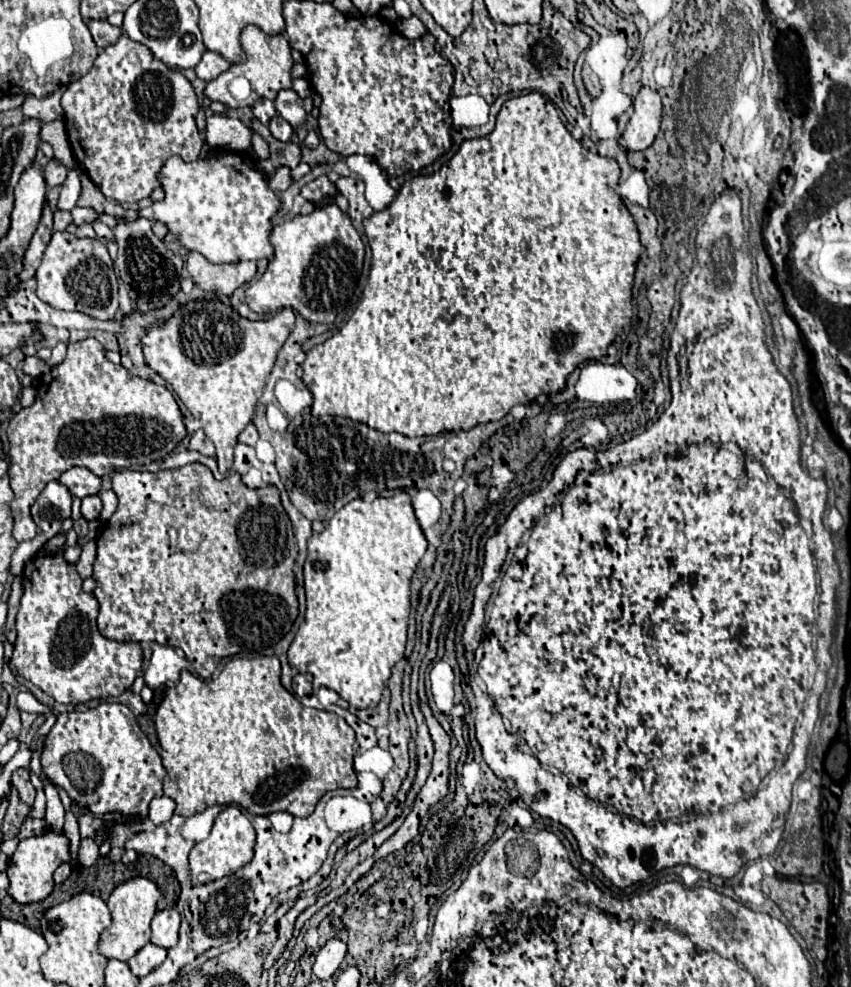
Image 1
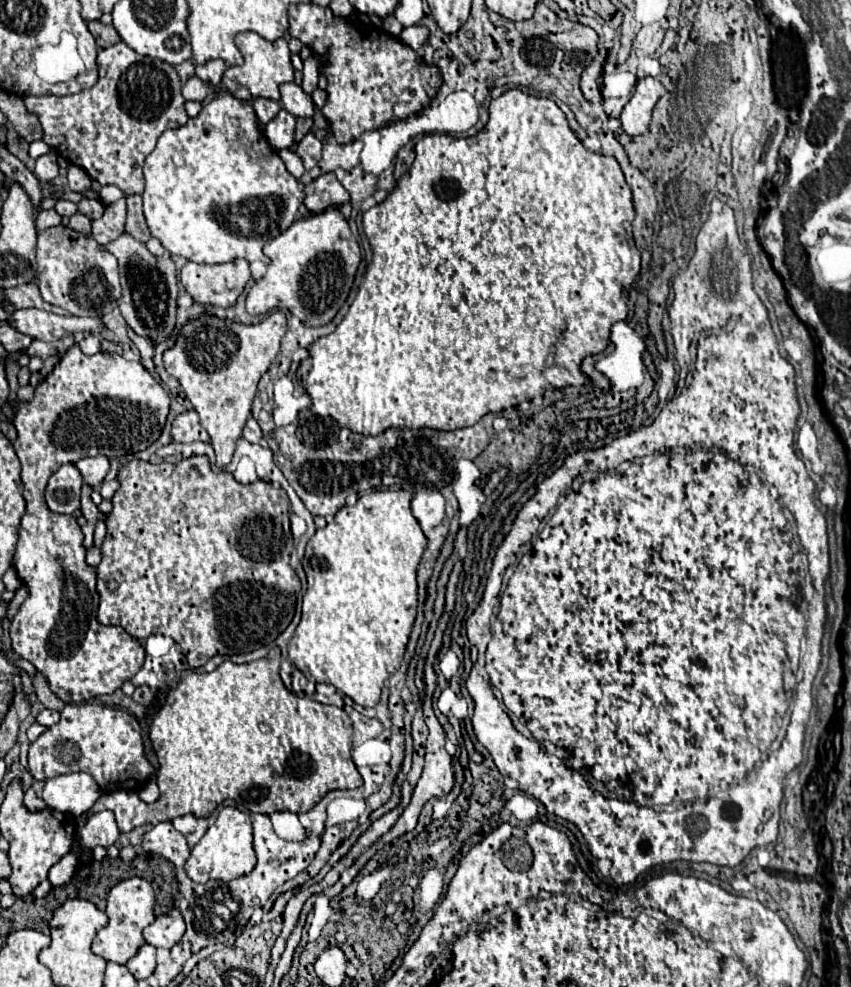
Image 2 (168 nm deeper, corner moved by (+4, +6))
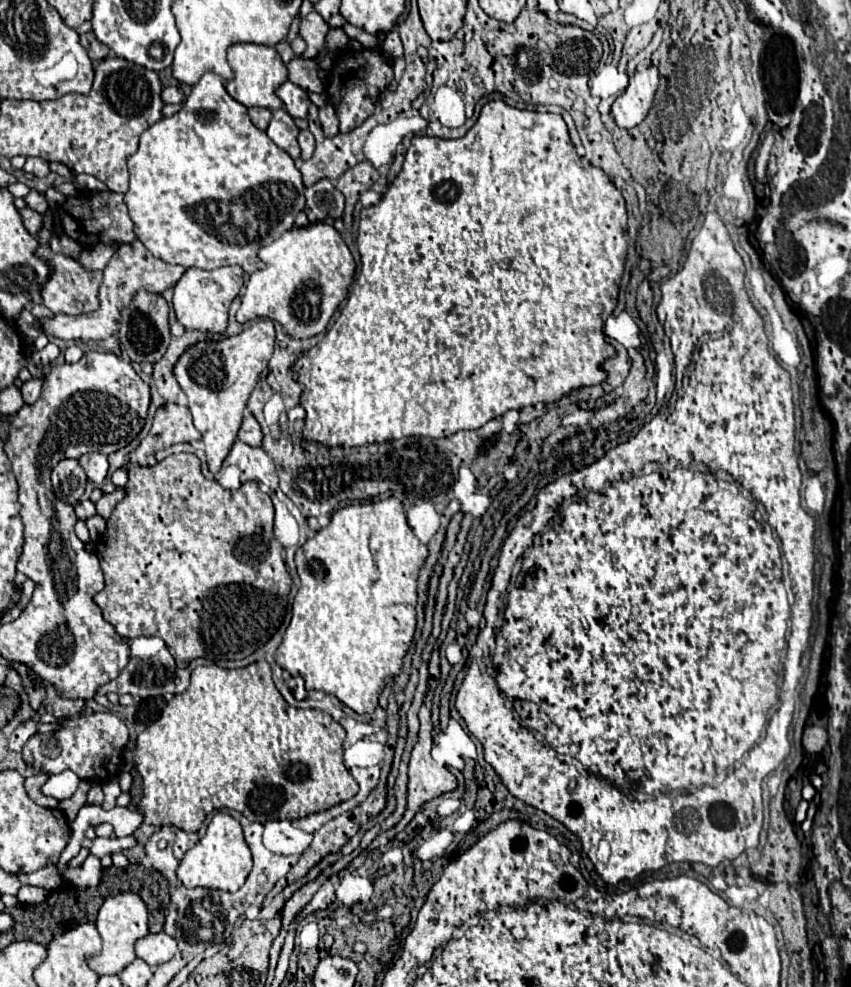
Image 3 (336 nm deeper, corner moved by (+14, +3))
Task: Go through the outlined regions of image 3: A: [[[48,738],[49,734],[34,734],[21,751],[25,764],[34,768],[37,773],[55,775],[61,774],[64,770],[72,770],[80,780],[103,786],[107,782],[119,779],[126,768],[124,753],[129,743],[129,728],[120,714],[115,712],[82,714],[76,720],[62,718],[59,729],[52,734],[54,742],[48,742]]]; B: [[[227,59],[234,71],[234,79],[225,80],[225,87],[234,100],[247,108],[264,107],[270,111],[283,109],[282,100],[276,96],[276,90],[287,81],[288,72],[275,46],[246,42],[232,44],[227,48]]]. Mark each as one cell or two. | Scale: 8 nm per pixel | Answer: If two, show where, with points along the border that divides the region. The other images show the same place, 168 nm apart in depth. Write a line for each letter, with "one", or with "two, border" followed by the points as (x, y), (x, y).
A: one
B: one

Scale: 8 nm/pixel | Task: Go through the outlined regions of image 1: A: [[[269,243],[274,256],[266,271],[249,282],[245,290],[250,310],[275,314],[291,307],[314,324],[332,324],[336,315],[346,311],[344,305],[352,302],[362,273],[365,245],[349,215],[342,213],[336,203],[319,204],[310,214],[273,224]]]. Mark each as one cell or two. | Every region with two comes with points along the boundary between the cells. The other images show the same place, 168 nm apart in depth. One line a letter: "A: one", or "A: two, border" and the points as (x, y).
A: one

